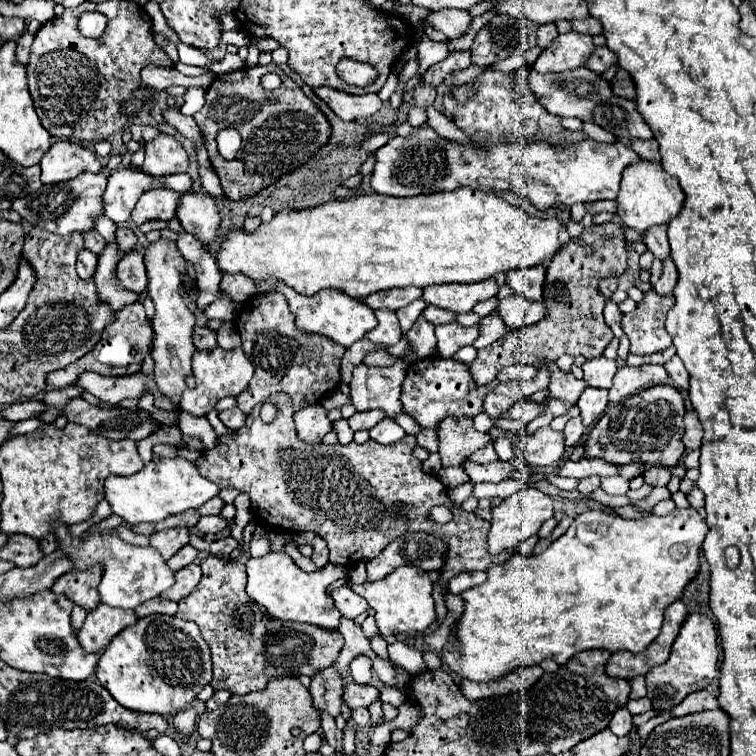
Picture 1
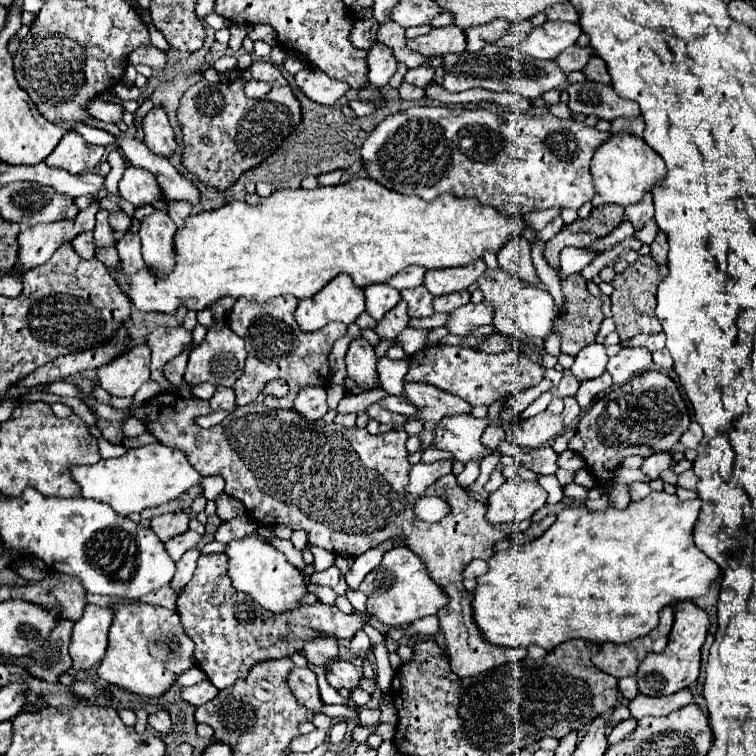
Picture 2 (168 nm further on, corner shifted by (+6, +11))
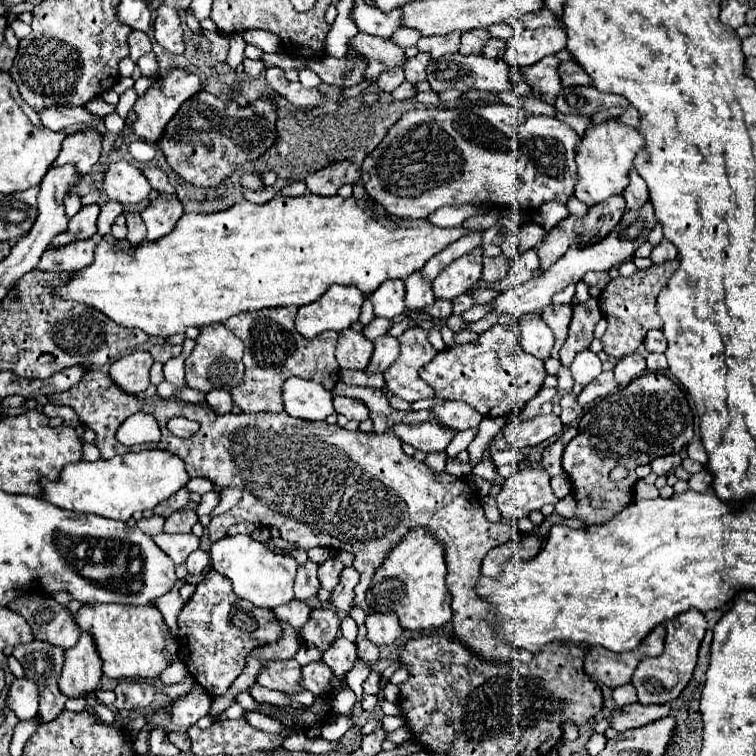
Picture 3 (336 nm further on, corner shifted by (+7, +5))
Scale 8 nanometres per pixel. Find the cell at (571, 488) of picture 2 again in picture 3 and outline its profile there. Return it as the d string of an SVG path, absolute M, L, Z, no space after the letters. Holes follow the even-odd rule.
M532 466L514 472L496 496L496 506L508 522L526 518L532 510L540 510L544 504L556 502L558 498L550 490L550 476L546 470L536 470Z

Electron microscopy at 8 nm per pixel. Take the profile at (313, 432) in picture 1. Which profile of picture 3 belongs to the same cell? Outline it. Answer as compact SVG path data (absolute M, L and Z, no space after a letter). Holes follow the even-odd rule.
M288 378L282 388L282 398L284 410L294 418L322 422L334 414L334 394L304 378Z

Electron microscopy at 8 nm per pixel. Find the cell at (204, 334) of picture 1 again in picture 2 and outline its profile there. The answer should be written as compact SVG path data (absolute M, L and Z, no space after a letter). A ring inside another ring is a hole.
M183 326L177 328L157 328L147 336L147 344L151 348L151 378L161 384L165 392L173 392L173 384L169 384L163 376L163 366L191 346L191 332Z

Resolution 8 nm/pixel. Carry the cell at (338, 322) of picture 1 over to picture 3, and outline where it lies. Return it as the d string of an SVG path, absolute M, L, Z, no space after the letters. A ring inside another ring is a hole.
M334 284L316 302L298 308L296 330L304 338L314 338L320 332L350 328L364 304L364 294L354 286Z

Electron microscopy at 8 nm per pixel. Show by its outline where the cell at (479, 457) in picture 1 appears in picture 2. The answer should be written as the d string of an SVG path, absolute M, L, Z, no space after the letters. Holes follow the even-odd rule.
M487 426L481 436L481 444L491 448L491 452L495 452L499 448L499 444L503 442L503 438L505 438L505 434L503 434L501 426Z

